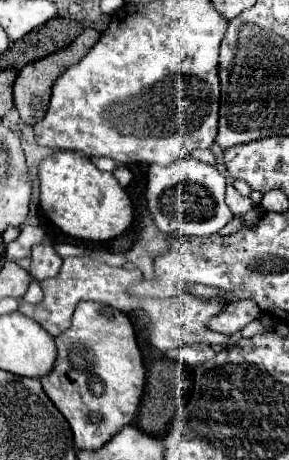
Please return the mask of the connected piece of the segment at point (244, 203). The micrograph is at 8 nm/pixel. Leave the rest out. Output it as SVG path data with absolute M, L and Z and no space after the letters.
M231 184L227 186L227 204L229 204L229 208L231 208L233 214L247 214L249 210L255 208L253 200L241 196L241 194L231 186Z

